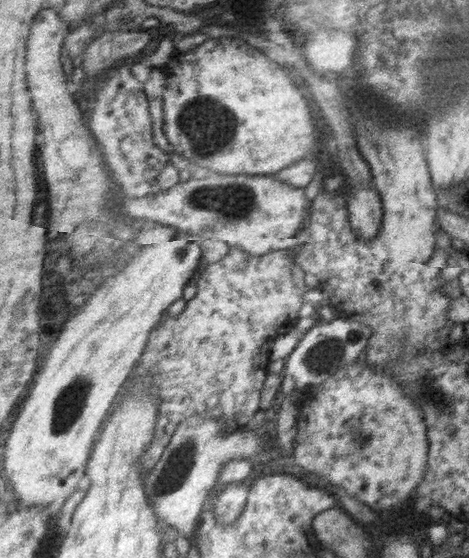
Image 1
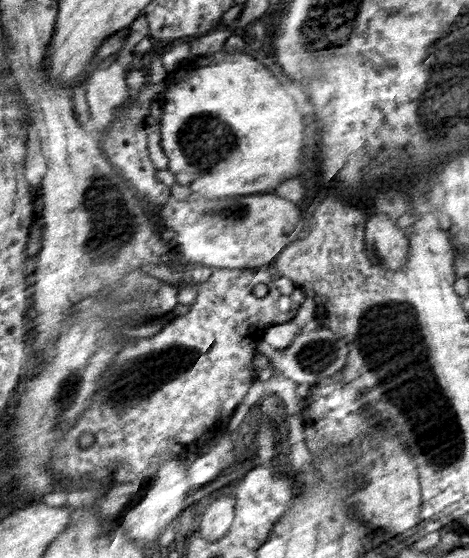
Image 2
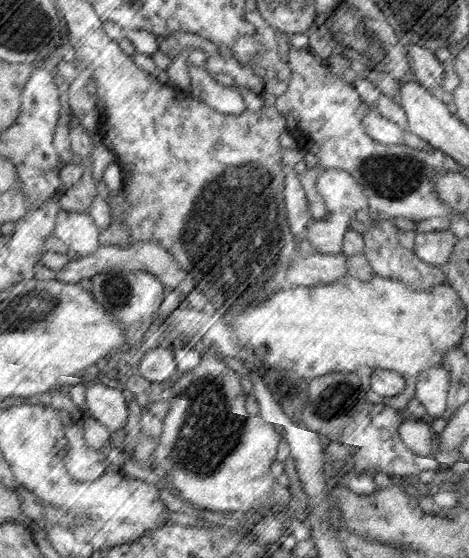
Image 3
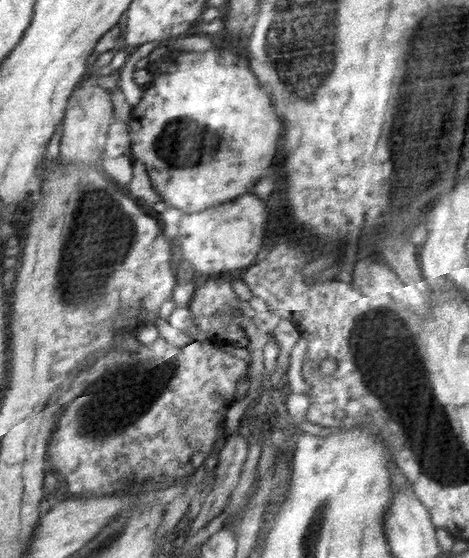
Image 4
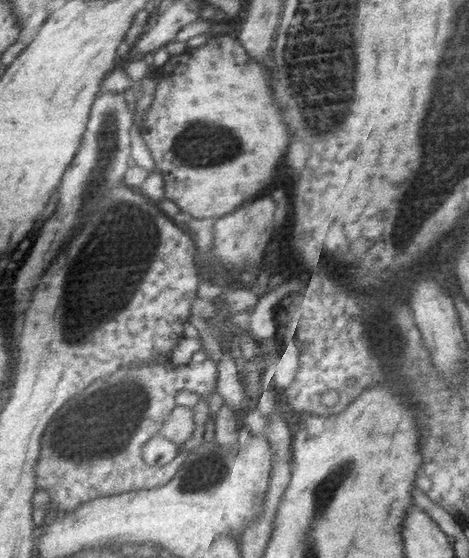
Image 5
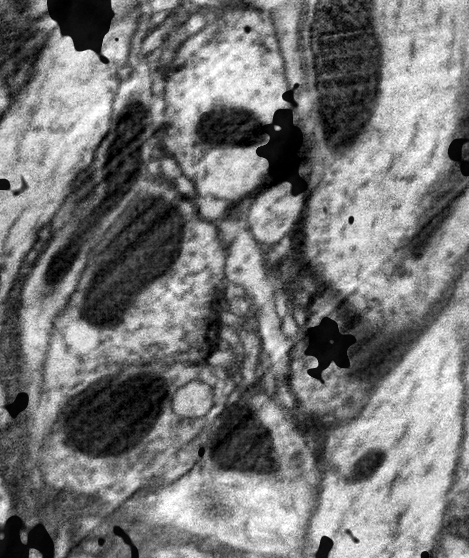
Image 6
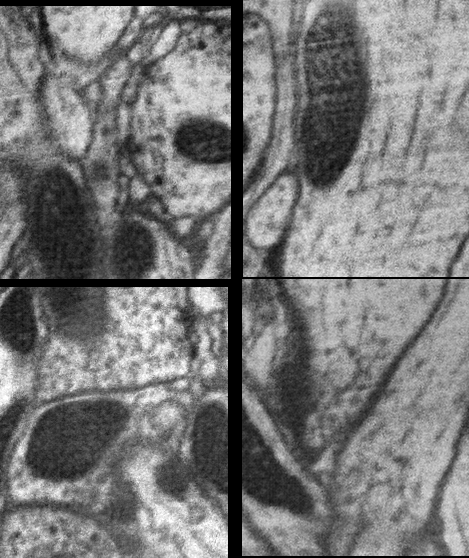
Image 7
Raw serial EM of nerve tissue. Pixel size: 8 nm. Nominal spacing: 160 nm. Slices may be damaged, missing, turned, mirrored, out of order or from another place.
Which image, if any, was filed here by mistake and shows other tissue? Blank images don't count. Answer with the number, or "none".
3

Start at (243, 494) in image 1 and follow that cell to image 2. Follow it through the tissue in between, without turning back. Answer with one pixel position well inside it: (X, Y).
(218, 521)

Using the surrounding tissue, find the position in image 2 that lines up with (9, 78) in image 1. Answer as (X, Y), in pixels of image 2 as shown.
(13, 88)

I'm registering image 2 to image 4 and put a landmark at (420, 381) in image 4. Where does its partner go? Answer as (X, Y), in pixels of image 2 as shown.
(423, 374)

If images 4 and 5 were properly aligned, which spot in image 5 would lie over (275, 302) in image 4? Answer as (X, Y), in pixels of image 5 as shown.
(289, 304)

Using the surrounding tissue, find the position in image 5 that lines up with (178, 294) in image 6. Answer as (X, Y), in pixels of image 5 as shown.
(152, 313)

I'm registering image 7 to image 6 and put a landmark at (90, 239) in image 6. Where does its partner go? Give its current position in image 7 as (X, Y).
(66, 252)

